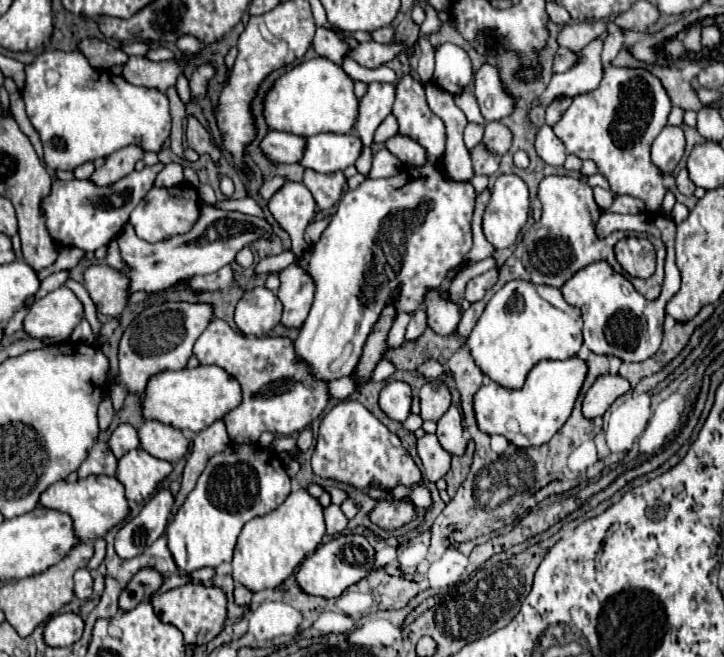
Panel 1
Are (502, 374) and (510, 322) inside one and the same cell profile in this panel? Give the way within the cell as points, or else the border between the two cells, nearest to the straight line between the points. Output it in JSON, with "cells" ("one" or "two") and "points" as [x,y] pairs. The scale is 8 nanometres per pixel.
{"cells":"one","points":[[507,348]]}

